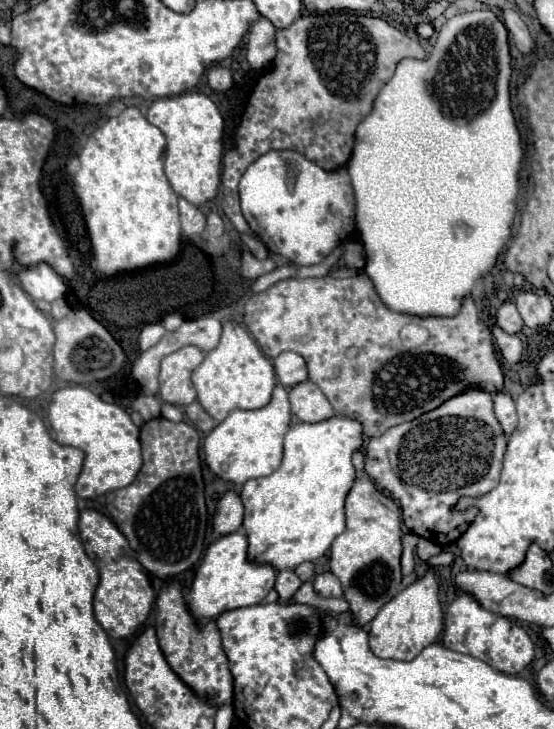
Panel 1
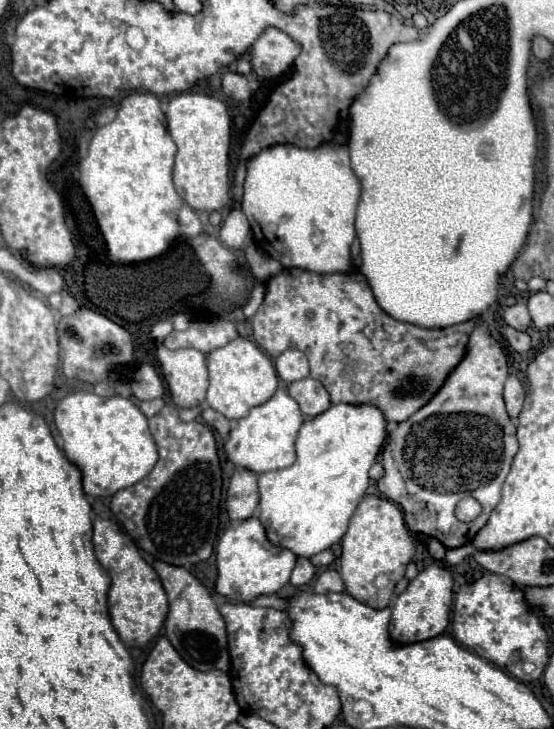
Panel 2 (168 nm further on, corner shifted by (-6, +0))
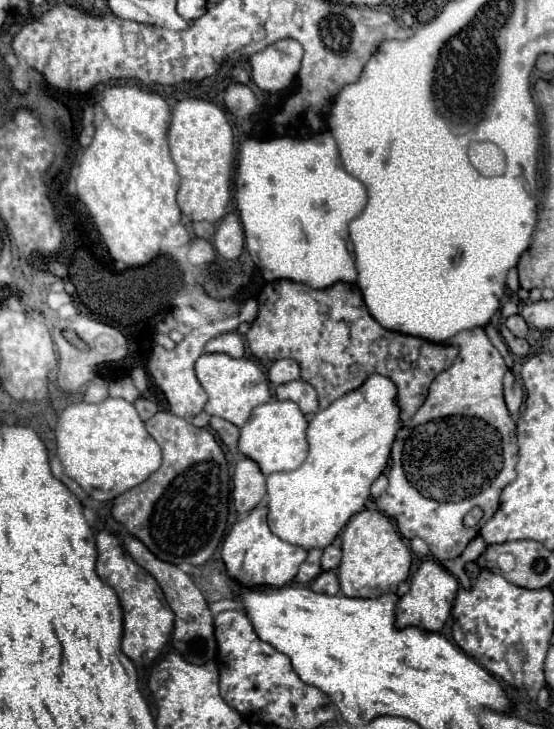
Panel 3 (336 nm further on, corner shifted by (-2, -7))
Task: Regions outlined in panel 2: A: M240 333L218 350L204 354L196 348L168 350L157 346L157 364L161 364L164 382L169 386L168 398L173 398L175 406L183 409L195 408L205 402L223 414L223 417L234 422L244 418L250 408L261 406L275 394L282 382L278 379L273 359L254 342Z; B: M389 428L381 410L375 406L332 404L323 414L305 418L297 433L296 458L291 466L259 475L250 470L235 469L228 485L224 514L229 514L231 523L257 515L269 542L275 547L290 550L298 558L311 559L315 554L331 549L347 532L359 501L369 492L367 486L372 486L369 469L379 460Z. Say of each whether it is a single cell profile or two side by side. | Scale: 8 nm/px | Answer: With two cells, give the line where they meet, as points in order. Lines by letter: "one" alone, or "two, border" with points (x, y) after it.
A: two, border (206, 355), (207, 373), (207, 391)
B: two, border (258, 475), (258, 495), (257, 514)

